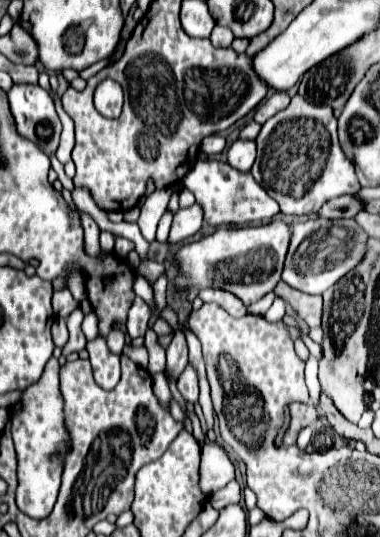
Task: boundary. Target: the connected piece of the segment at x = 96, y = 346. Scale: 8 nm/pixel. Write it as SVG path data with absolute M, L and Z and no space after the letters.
M105 338L89 340L87 352L89 352L89 362L93 366L95 382L105 390L115 388L121 377L120 355L109 352Z

